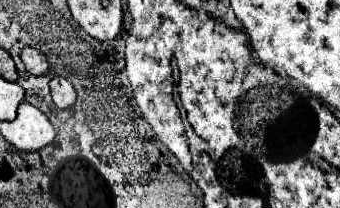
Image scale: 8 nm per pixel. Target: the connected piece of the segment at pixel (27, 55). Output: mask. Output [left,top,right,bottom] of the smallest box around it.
[20,47,48,75]

